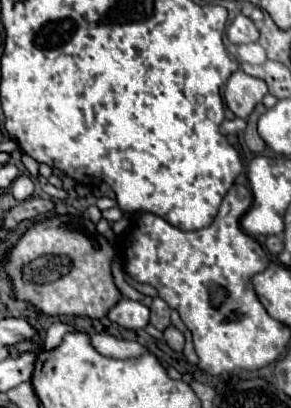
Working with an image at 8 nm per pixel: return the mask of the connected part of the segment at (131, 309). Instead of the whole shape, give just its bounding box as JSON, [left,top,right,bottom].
[108,298,150,330]

